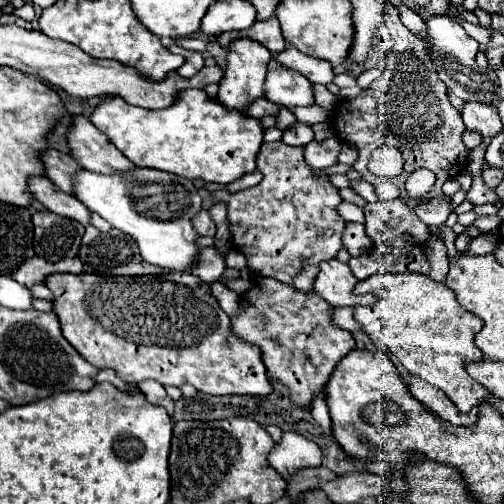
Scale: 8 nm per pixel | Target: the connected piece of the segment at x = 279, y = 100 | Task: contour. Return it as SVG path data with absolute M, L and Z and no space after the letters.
M270 61L266 75L266 99L286 107L314 105L312 83L296 71L284 69L282 65Z

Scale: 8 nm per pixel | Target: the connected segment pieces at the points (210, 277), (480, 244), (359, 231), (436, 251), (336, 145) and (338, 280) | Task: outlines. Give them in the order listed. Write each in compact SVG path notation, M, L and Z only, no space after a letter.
M204 247L198 255L198 263L192 269L194 275L198 275L200 279L204 279L206 283L214 283L216 279L220 279L220 275L226 269L226 255L220 253L216 247Z
M490 231L490 233L480 233L476 239L470 241L466 253L470 255L488 255L494 251L496 247L496 241L498 241L498 235L496 231Z
M346 223L342 239L344 239L344 249L352 257L358 257L358 255L366 253L374 245L370 235L366 235L366 229L364 229L362 223Z
M430 235L428 243L426 243L426 251L428 251L428 261L430 261L430 279L434 281L440 281L444 283L446 281L446 275L448 275L448 257L446 257L446 245L440 237L436 235Z
M330 137L326 141L310 141L304 147L304 157L306 163L314 169L326 169L336 165L336 157L340 153L342 141L338 137Z
M330 259L320 263L320 273L314 281L314 291L332 307L358 307L358 305L372 305L374 295L354 295L352 289L356 287L358 279L352 275L346 263L338 259Z

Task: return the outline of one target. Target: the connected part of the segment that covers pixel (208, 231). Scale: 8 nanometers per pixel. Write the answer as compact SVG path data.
M202 209L198 215L194 215L194 229L198 231L198 235L216 235L216 223L212 221L210 213L206 209Z

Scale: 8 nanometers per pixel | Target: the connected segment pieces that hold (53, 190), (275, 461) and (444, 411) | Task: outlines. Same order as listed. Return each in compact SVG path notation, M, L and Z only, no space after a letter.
M32 177L30 181L30 191L32 195L52 213L74 219L78 223L82 223L84 227L90 225L90 209L84 203L78 203L76 197L66 195L64 191L60 191L50 179L46 177Z
M286 431L282 441L274 447L274 453L270 453L270 465L290 481L292 475L304 467L320 467L322 457L322 449L314 441L294 431Z
M412 375L408 377L408 389L410 393L428 409L432 409L440 419L460 425L460 427L470 427L478 421L478 407L472 407L468 413L462 413L454 407L454 403L436 387L430 387L428 383L422 383L422 379L414 379Z

